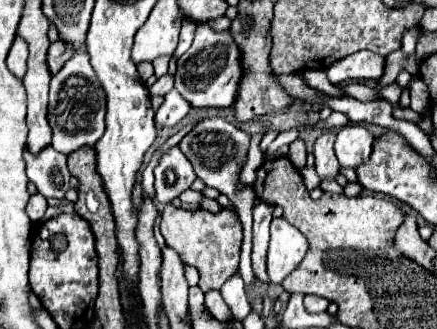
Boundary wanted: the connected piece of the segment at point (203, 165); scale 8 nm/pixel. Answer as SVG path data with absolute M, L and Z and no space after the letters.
M202 119L182 141L180 141L180 151L188 157L188 161L192 163L196 175L208 185L218 189L220 193L228 195L228 199L236 205L238 209L238 217L242 221L243 242L241 246L239 272L250 271L252 267L251 251L252 251L252 203L256 199L256 193L236 193L236 181L238 181L238 173L246 163L246 153L248 153L248 145L250 145L250 135L246 135L244 131L240 131L238 127L234 127L232 123L228 123L226 119Z

